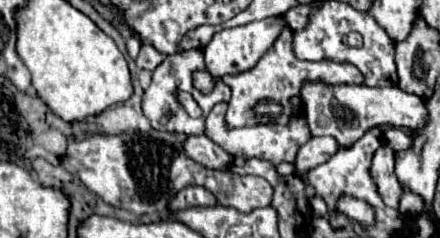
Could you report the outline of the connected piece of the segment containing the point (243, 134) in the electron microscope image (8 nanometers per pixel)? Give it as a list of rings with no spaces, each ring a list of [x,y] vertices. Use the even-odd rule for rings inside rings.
[[[215,104],[211,114],[207,116],[205,122],[205,136],[209,136],[215,144],[219,144],[227,154],[231,154],[233,158],[261,158],[271,162],[273,166],[279,166],[281,162],[295,162],[297,150],[311,138],[305,116],[299,114],[291,120],[289,126],[281,126],[281,124],[255,124],[255,126],[245,126],[245,128],[231,128],[225,122],[225,110],[227,104]]]

